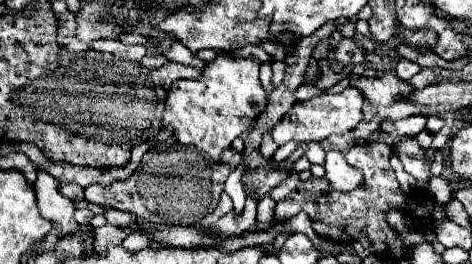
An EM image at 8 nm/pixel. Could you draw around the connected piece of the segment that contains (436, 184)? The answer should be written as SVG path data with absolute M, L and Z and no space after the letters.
M437 176L429 182L429 190L431 190L435 202L441 202L441 204L447 204L451 200L451 194L453 194L449 180L445 180L441 176Z

